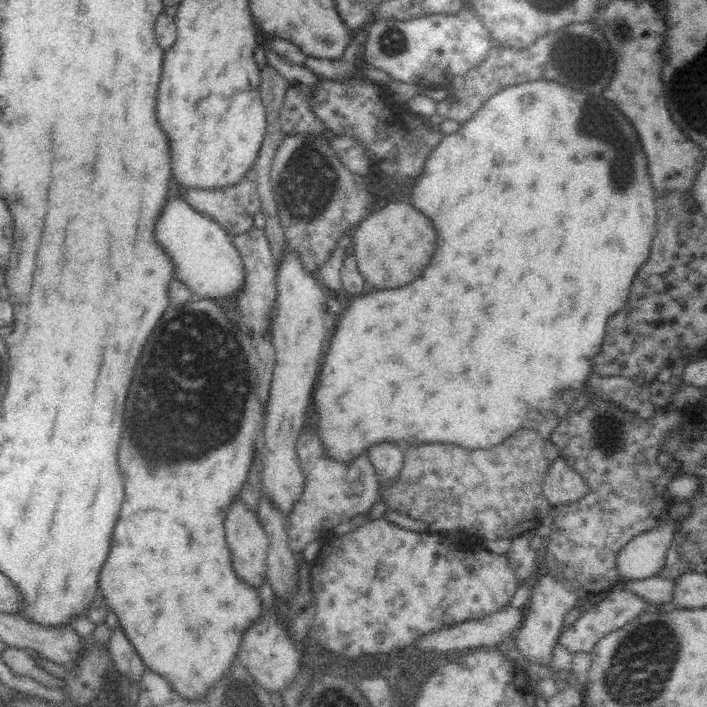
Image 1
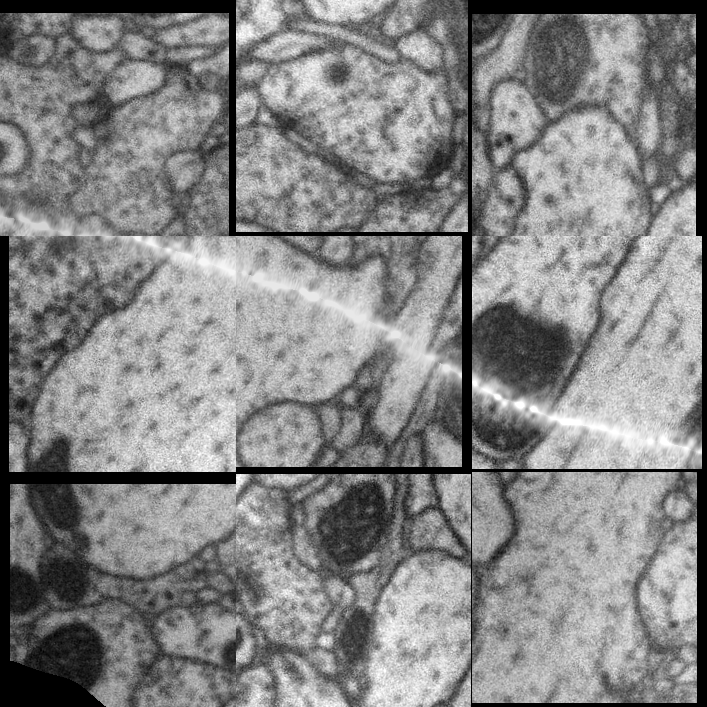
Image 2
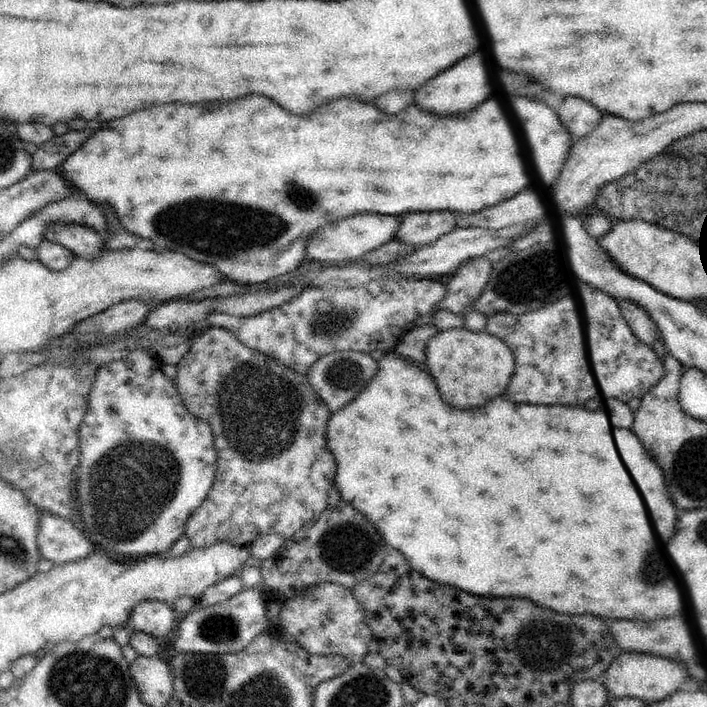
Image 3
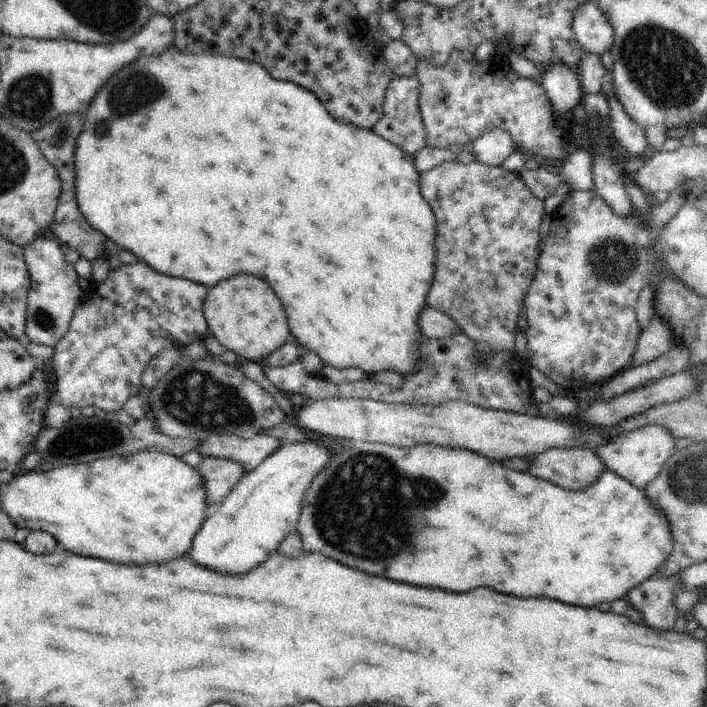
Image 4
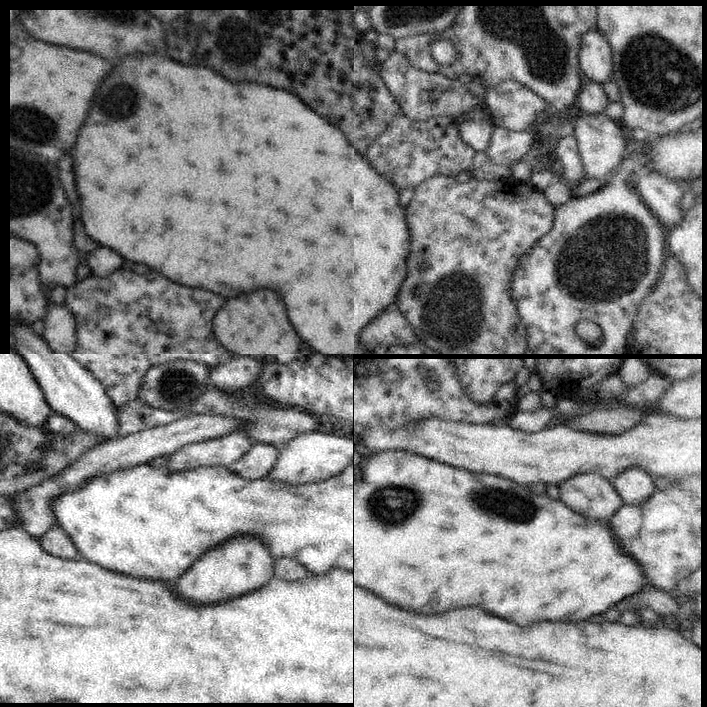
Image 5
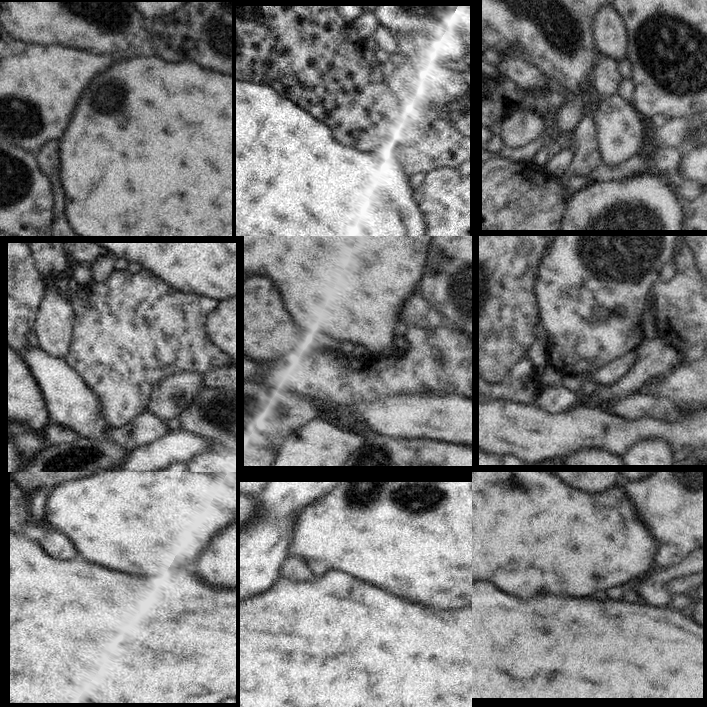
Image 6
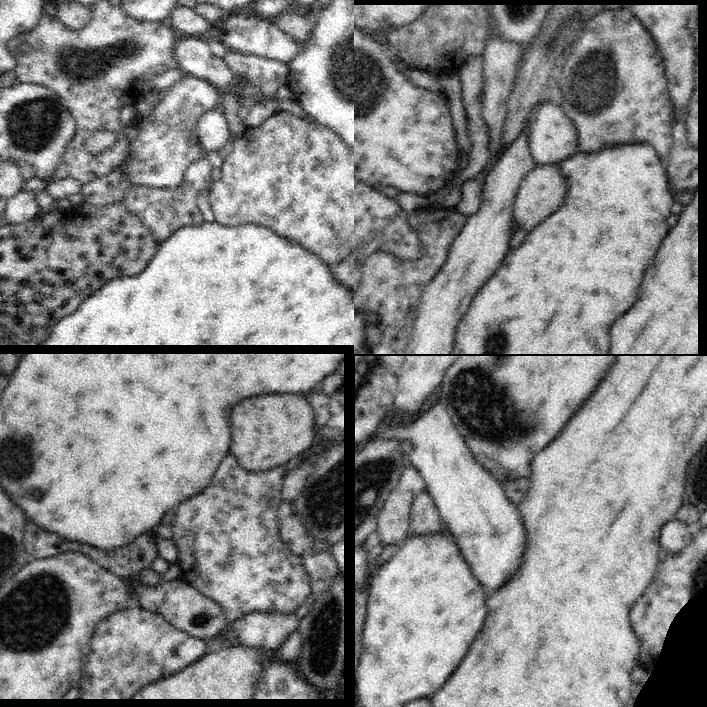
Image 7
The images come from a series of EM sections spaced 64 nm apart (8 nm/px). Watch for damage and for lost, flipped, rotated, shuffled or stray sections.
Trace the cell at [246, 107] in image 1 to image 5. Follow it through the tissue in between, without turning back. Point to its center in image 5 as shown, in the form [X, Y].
[427, 536]

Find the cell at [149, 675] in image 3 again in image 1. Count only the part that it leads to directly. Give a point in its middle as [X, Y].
[692, 591]

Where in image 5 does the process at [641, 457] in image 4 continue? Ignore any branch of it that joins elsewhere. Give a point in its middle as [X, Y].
[634, 487]

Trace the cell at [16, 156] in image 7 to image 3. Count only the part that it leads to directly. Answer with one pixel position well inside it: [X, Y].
[344, 706]

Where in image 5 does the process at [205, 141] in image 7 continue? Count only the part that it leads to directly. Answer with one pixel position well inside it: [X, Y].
[507, 148]

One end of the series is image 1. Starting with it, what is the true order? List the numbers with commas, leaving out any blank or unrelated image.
1, 2, 4, 7, 6, 5, 3

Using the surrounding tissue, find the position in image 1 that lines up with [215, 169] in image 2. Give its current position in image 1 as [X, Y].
[532, 498]

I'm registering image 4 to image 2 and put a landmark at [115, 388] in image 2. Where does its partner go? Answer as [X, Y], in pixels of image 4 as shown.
[243, 122]

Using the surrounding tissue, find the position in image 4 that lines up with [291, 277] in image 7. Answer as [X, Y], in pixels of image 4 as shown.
[393, 271]

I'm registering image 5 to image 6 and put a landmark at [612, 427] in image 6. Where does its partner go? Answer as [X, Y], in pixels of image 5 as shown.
[596, 443]

